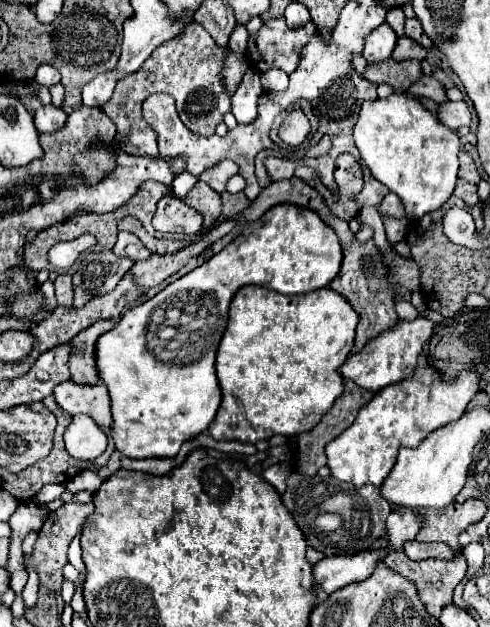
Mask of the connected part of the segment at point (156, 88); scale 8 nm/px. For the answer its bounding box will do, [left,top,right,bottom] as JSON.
[103,22,231,156]

